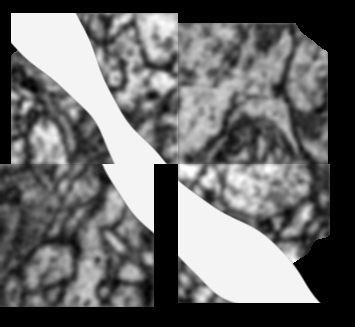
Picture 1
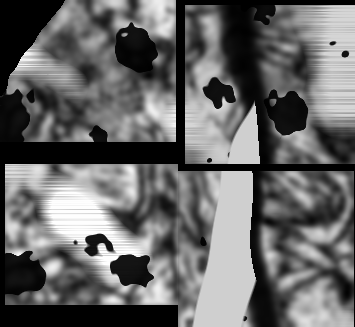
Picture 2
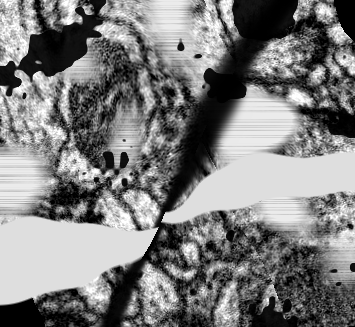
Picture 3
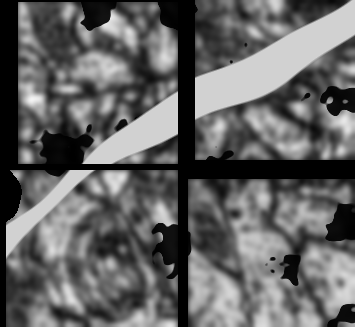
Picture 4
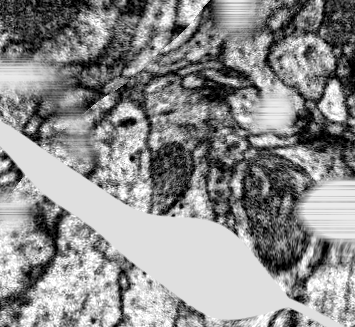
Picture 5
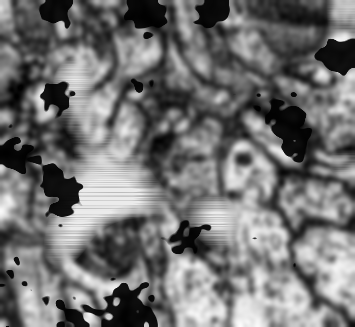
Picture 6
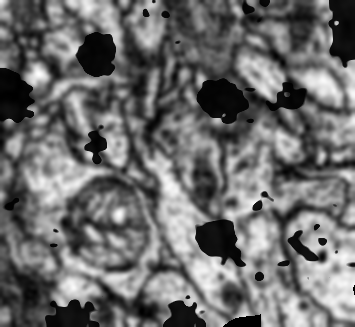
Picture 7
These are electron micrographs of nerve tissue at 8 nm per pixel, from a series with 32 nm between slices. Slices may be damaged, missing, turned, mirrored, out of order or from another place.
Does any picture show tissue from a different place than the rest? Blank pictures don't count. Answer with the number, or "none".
none

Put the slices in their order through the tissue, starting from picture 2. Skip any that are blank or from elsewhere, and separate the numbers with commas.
2, 1, 7, 4, 6, 5, 3

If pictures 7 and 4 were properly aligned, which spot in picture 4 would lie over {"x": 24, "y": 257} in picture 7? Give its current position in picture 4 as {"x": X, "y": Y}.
{"x": 30, "y": 287}

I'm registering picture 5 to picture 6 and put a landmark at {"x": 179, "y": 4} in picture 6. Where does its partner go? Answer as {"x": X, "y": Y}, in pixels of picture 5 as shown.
{"x": 171, "y": 5}

